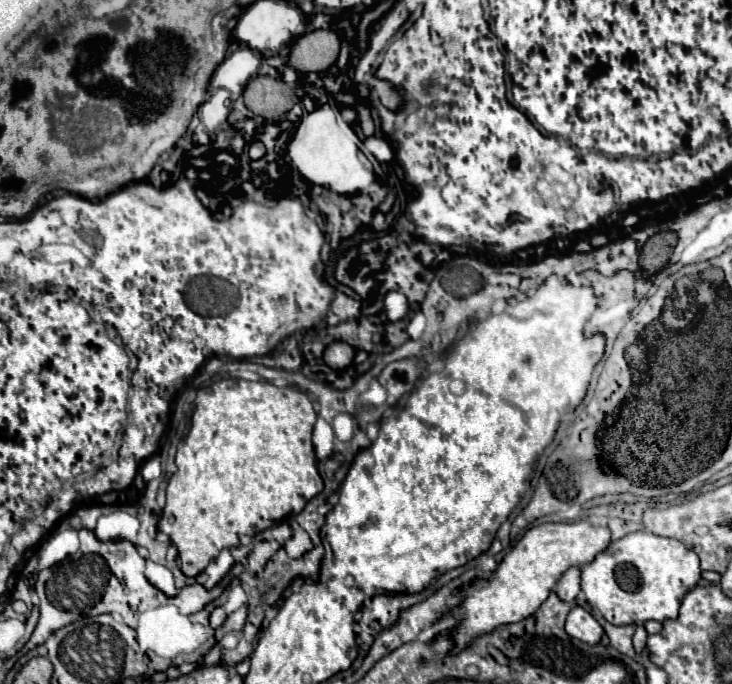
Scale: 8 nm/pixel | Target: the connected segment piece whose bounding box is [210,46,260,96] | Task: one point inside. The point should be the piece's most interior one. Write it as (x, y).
(234, 73)

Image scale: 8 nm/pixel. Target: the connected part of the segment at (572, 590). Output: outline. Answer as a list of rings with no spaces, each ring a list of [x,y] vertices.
[[[570,568],[566,574],[562,574],[562,578],[558,580],[554,592],[564,602],[576,600],[578,594],[580,594],[580,570],[578,568]]]

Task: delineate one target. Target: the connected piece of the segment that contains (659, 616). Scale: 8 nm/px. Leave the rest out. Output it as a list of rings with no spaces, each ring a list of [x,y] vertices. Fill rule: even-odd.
[[[634,532],[610,544],[592,564],[582,568],[582,592],[586,602],[600,610],[616,626],[644,624],[648,620],[674,620],[682,598],[700,580],[700,560],[682,542],[648,532]]]

